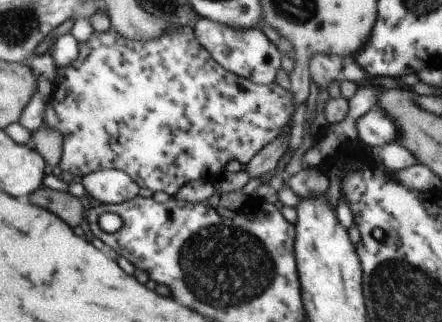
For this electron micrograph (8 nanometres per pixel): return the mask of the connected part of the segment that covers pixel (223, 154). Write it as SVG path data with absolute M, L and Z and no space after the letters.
M173 25L166 34L155 39L144 41L130 40L119 31L112 28L109 31L98 32L94 30L88 40L80 43L80 54L71 65L57 68L57 79L51 99L47 102L44 113L44 125L61 132L64 137L62 160L58 170L67 171L73 176L85 177L95 170L118 169L126 171L140 187L150 190L163 191L175 197L178 191L189 182L209 182L216 185L223 177L225 167L233 159L239 163L248 164L261 150L275 142L284 133L289 133L291 119L295 113L295 94L291 89L283 89L279 83L258 84L252 79L244 78L235 72L230 72L223 67L207 51L206 47L198 40L196 30L191 26Z

